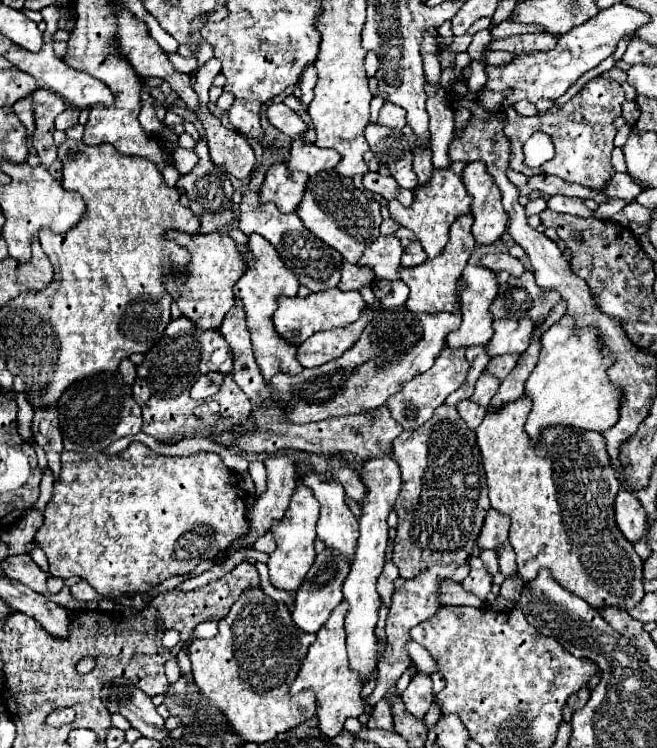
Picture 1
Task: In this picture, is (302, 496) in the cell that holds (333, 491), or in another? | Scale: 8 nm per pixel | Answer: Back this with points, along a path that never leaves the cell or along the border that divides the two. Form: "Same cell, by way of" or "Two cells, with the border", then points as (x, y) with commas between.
Two cells, with the border (301, 482), (311, 488), (320, 504), (316, 537)

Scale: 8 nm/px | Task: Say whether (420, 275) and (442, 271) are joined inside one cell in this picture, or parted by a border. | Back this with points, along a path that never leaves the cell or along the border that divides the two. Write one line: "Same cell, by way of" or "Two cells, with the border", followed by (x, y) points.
Same cell, by way of (431, 274)

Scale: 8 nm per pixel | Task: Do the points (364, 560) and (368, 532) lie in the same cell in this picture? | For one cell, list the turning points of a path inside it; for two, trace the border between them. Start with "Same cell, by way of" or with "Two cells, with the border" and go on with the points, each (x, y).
Same cell, by way of (367, 546)

